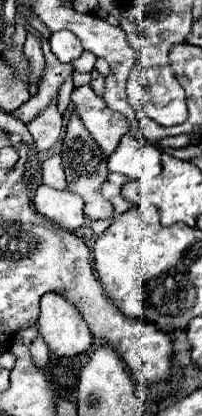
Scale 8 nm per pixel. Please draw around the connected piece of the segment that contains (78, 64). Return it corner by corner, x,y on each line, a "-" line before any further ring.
84,51
76,61
72,61
74,69
76,69
76,71
80,71
80,73
92,71
92,69
94,69
94,63
96,63
96,57
94,57
92,53
88,53
88,51

